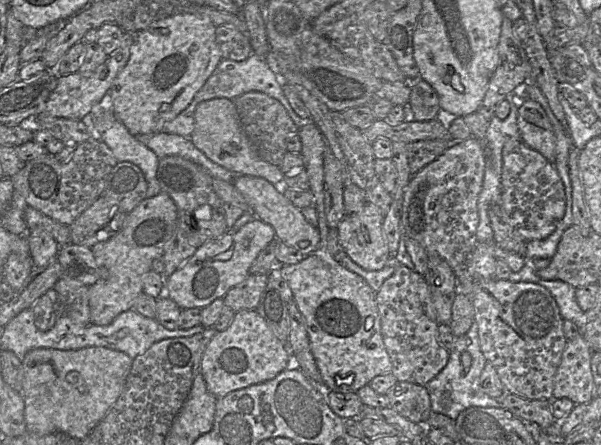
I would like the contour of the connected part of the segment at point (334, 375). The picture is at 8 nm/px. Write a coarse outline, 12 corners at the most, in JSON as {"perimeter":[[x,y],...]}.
{"perimeter":[[299,128],[320,242],[281,272],[322,383],[356,393],[392,371],[376,292],[328,251],[323,153]]}

